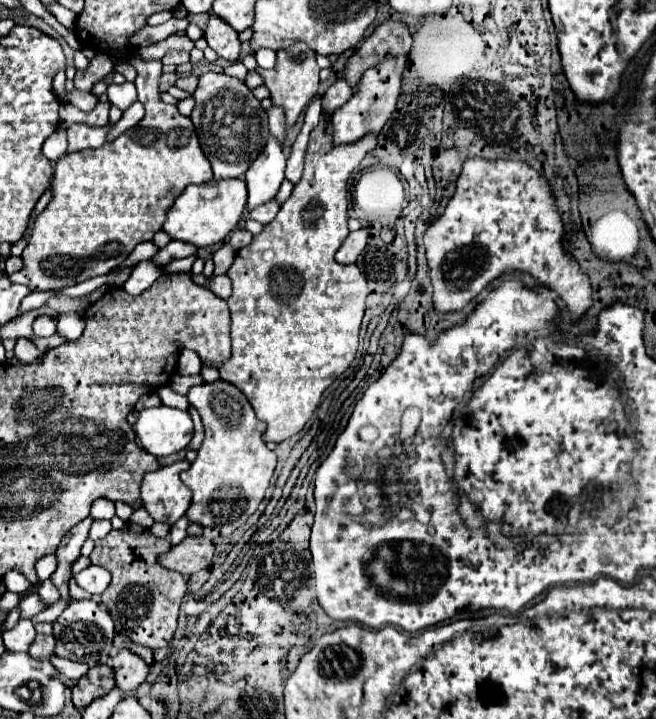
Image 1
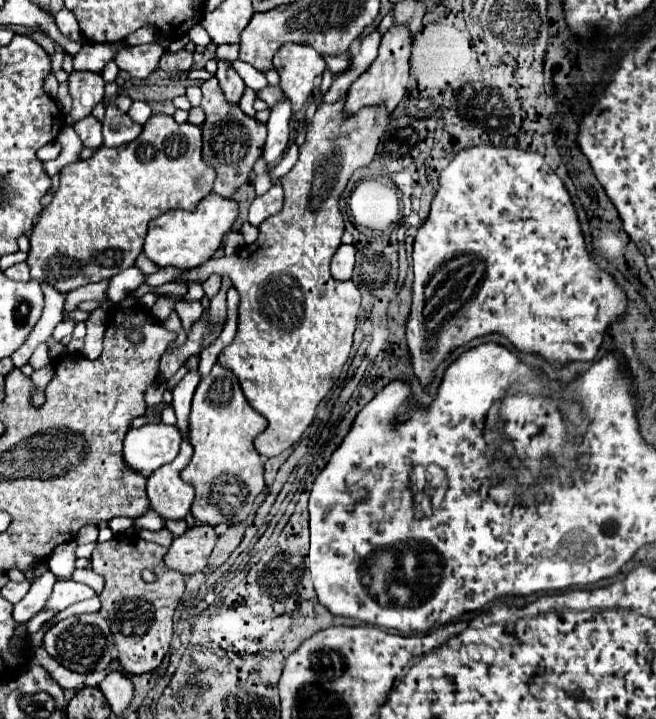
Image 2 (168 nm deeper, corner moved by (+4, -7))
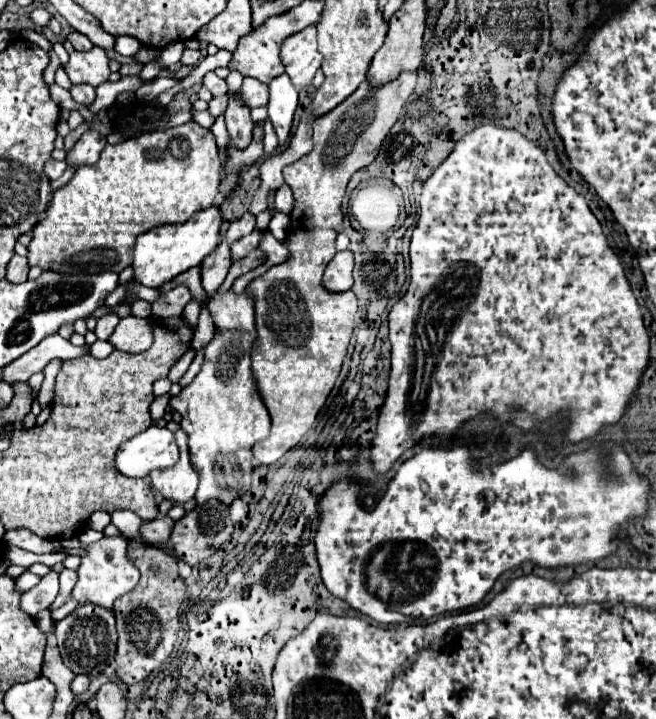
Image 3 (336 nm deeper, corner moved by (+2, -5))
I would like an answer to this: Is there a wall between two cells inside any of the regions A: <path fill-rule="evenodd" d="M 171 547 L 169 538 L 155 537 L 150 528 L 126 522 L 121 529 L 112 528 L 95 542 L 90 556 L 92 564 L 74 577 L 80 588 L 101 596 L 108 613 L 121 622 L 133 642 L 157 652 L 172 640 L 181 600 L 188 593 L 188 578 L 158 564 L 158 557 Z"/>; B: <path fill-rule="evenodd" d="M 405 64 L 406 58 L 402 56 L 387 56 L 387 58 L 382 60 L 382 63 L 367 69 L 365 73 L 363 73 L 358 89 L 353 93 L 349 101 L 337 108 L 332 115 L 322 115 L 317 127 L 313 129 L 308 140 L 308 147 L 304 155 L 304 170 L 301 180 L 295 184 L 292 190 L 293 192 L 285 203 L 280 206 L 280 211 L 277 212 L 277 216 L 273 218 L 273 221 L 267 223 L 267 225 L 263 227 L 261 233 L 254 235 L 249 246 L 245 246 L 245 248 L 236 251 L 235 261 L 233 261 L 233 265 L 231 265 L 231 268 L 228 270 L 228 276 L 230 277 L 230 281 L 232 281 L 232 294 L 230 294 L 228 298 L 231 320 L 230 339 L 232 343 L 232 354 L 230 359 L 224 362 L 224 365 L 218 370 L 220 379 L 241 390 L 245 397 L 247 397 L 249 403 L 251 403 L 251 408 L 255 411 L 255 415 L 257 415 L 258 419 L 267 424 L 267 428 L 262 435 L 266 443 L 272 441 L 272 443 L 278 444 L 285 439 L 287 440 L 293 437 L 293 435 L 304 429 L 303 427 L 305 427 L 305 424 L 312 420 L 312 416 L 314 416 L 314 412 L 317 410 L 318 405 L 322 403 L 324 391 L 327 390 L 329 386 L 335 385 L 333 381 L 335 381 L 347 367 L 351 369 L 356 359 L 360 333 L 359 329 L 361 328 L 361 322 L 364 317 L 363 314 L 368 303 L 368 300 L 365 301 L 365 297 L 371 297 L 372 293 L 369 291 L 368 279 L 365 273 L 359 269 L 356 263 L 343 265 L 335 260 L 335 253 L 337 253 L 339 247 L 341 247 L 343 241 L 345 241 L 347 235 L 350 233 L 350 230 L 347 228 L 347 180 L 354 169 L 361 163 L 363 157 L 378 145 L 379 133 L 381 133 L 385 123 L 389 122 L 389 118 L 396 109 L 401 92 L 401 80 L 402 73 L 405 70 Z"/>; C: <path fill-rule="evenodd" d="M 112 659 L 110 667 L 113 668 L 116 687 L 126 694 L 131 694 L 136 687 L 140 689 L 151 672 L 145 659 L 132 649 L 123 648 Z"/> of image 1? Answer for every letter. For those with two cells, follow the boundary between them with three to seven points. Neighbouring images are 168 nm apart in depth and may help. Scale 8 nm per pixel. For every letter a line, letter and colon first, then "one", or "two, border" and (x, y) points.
A: two, border (92, 564), (99, 564), (111, 576), (108, 585), (100, 595)
B: two, border (330, 116), (332, 140), (336, 145), (353, 143), (369, 134), (377, 136)
C: one

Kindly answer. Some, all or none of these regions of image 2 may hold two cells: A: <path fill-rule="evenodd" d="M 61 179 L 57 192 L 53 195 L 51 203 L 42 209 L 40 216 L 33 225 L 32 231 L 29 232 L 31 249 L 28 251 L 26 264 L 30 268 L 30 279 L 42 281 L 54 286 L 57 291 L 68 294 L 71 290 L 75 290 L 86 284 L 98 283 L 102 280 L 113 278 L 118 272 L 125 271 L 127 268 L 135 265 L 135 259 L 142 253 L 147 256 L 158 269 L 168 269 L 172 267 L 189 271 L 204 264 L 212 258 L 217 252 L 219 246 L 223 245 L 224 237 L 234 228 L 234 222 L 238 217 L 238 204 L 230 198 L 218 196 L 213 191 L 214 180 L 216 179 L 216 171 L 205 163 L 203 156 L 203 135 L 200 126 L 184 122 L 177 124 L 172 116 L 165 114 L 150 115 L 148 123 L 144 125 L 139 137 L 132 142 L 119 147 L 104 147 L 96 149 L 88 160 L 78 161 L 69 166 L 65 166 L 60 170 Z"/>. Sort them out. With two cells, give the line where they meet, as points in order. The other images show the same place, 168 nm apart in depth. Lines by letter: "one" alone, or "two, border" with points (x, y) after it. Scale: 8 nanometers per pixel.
A: two, border (211, 192), (193, 211), (171, 209), (155, 217), (148, 224), (141, 248), (142, 252)

